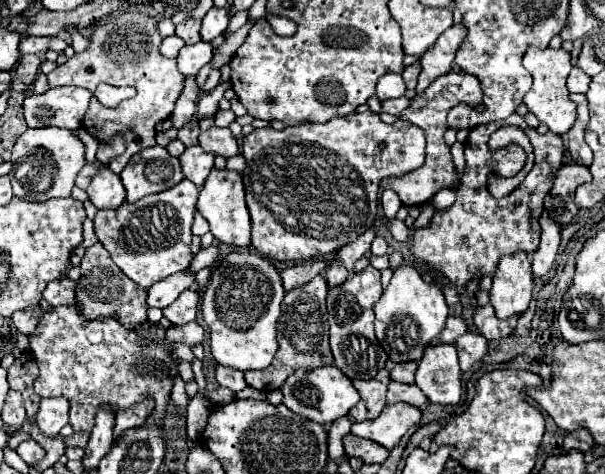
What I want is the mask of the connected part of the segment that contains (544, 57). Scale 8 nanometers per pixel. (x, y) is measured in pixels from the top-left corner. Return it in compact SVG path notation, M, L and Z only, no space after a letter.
M530 48L524 56L524 68L534 78L532 90L524 96L528 110L534 112L536 118L550 128L550 132L560 134L560 136L566 134L576 120L576 106L568 98L568 88L566 88L566 78L568 78L570 68L572 68L570 52L566 52L564 48L558 48L558 50L554 50L554 48L546 48L546 50Z

